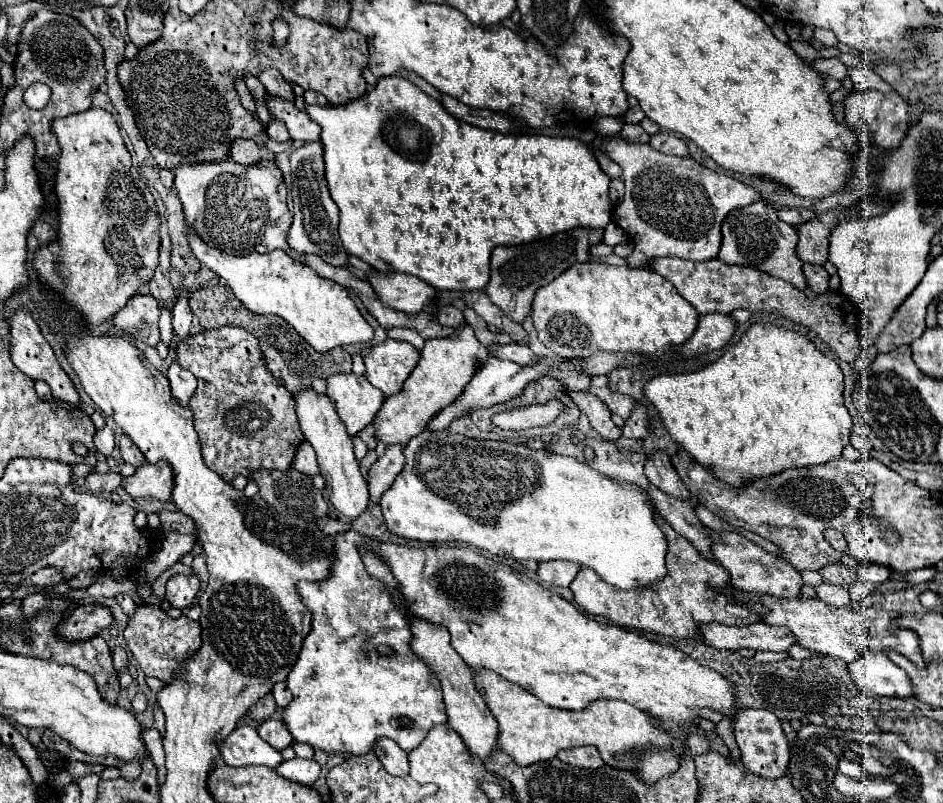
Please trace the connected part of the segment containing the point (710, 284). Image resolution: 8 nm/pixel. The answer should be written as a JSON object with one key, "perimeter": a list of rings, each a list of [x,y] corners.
{"perimeter":[[[658,258],[654,260],[652,268],[670,280],[676,290],[698,310],[698,314],[708,312],[724,312],[730,314],[732,310],[746,308],[750,312],[772,312],[780,318],[786,318],[794,324],[800,324],[812,330],[828,348],[836,352],[836,356],[844,362],[854,362],[862,348],[862,324],[860,324],[860,310],[848,302],[848,298],[840,292],[824,292],[824,296],[806,298],[804,292],[796,292],[788,282],[770,276],[768,272],[760,272],[750,266],[740,264],[726,264],[718,258],[708,262],[692,262],[682,258]]]}

